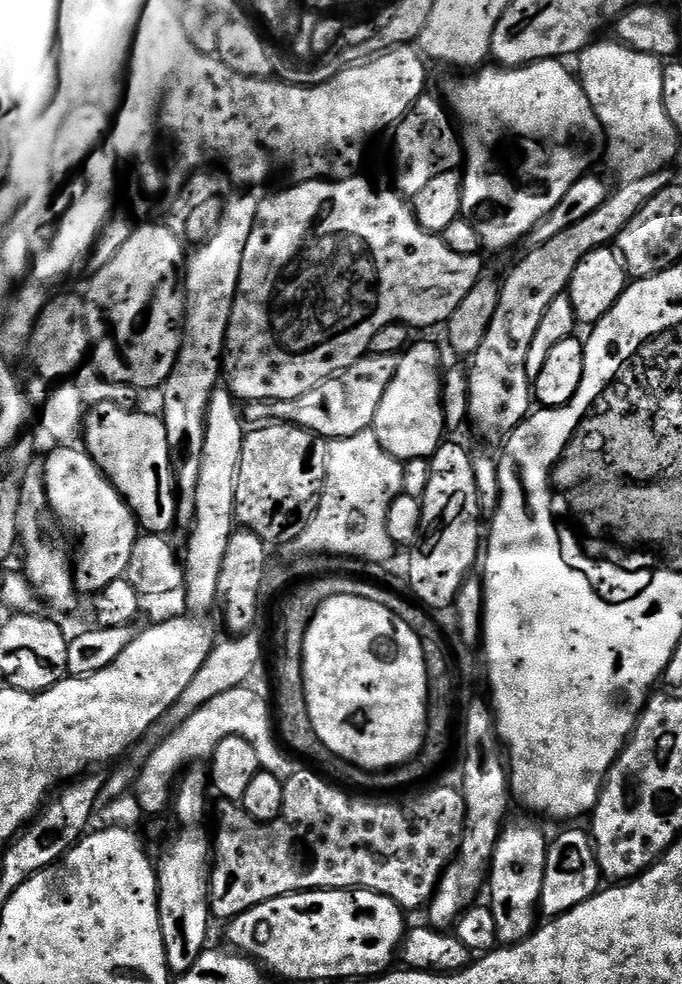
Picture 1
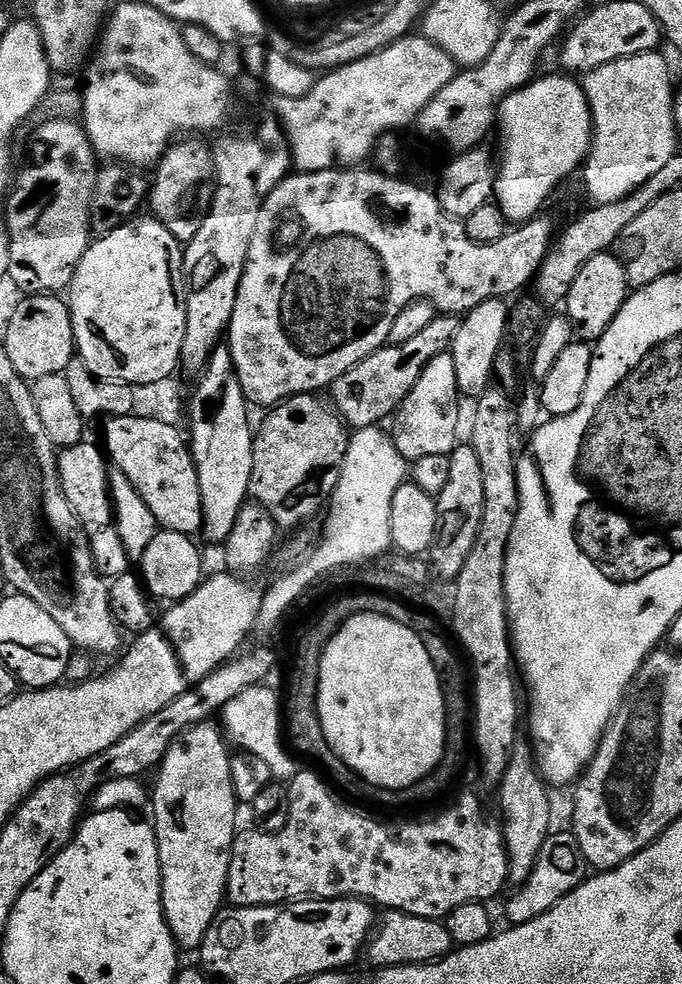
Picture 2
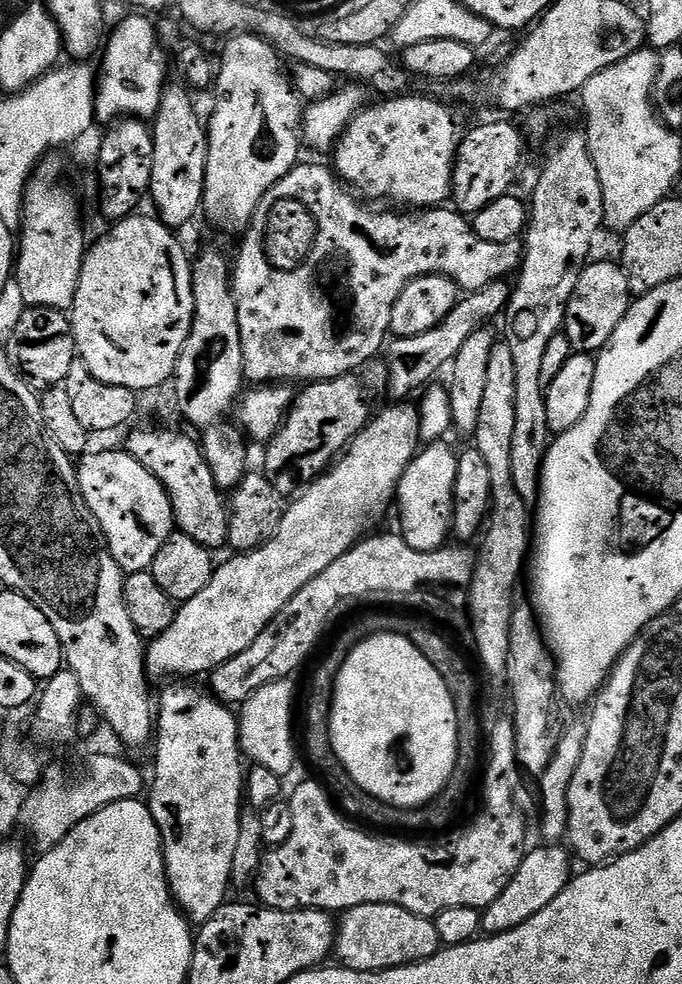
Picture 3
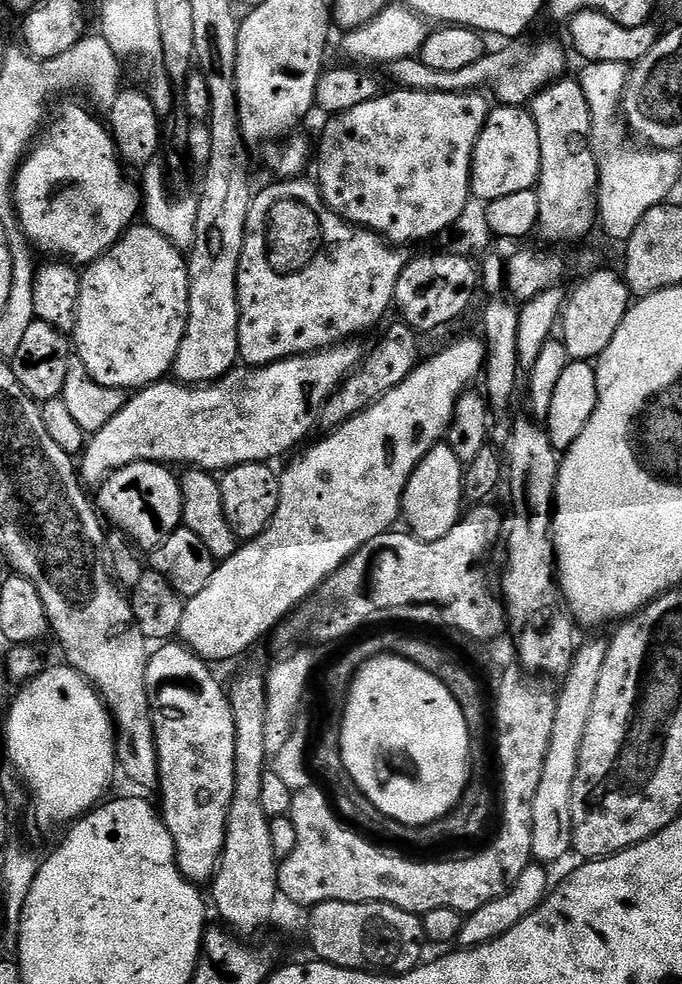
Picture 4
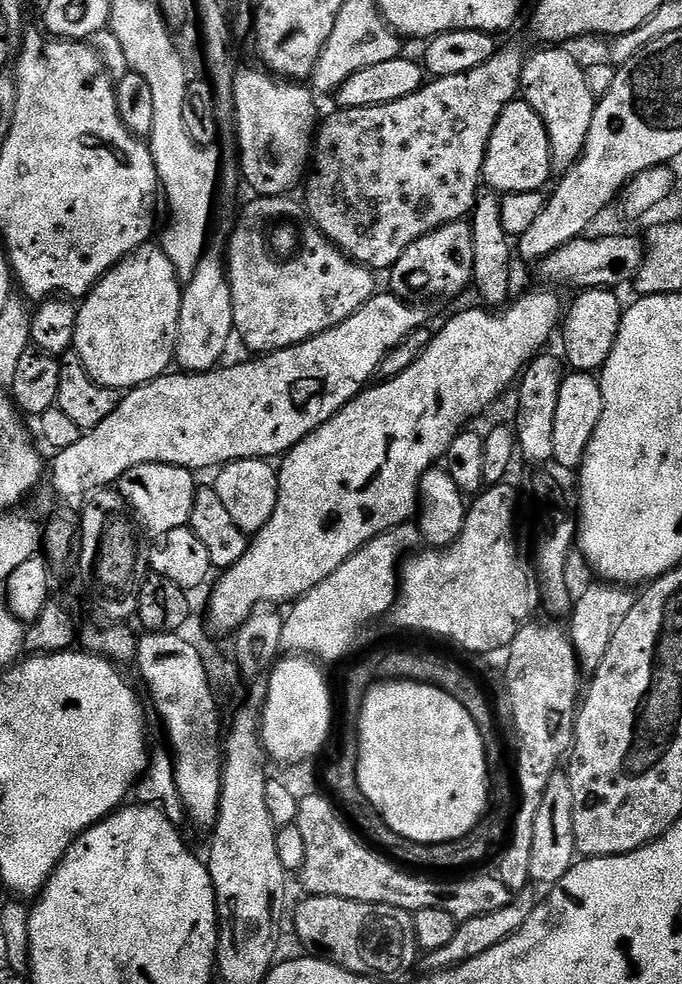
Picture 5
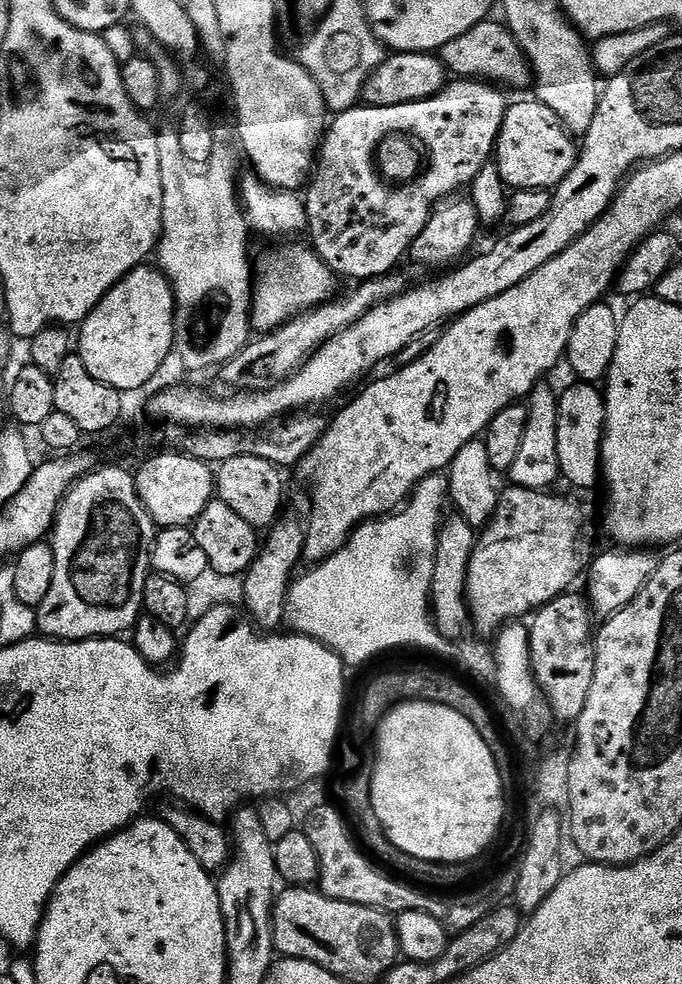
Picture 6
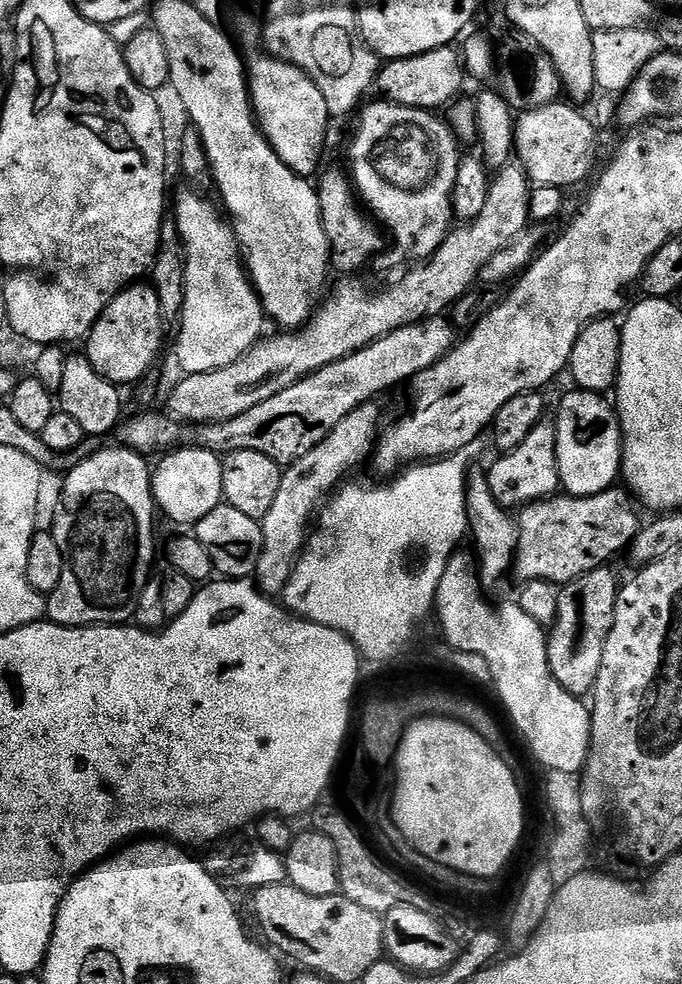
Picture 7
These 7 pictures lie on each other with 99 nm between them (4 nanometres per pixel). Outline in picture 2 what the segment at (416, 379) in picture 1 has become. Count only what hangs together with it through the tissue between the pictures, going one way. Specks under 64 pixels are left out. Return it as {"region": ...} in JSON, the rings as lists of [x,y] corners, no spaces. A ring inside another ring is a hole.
{"region":[[[449,351],[443,352],[430,360],[414,389],[397,409],[394,418],[396,432],[393,431],[392,437],[395,448],[404,460],[415,462],[424,458],[444,458],[451,455],[458,442],[460,403],[462,397],[460,387],[457,386],[454,358]]]}

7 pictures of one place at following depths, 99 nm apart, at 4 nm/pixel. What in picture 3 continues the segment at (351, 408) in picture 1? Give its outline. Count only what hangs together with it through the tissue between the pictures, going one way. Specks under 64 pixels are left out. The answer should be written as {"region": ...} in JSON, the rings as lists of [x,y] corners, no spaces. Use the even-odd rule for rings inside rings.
{"region":[[[495,280],[481,292],[467,293],[457,302],[454,310],[450,310],[450,314],[446,314],[446,318],[442,318],[442,322],[434,326],[434,330],[426,330],[426,334],[418,334],[405,340],[397,339],[392,348],[392,357],[388,360],[388,392],[393,396],[391,399],[396,402],[407,401],[411,392],[419,393],[425,386],[431,385],[437,379],[435,376],[443,368],[445,371],[455,360],[462,345],[479,328],[491,325],[491,320],[507,309],[509,295],[509,281]]]}

